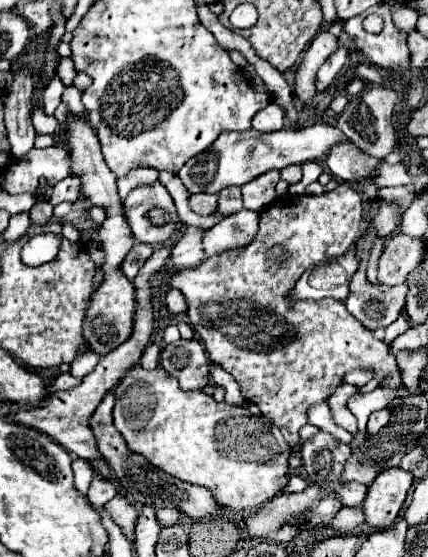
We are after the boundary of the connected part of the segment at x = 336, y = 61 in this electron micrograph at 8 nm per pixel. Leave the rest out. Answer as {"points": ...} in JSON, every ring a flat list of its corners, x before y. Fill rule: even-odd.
{"points":[[340,47,340,49,318,69,318,73,316,73,316,91,318,91,318,93,324,93,328,87,332,87,336,75,340,73,340,69,342,69,344,63,346,63,346,55,348,55,348,51,346,51,344,47]]}

